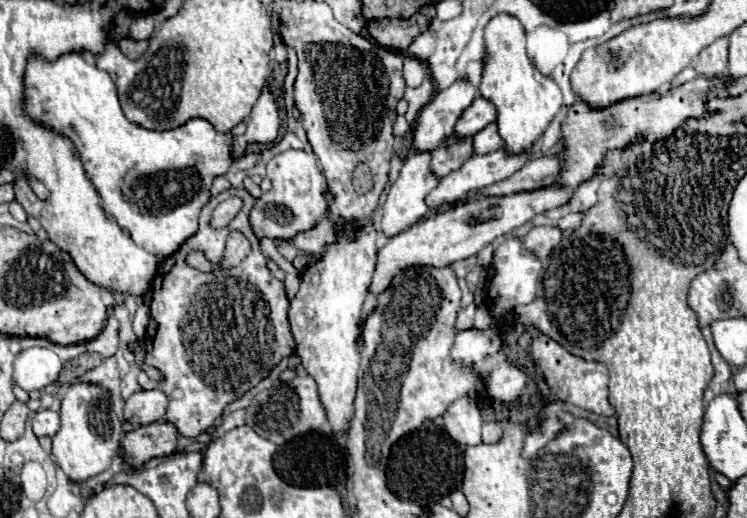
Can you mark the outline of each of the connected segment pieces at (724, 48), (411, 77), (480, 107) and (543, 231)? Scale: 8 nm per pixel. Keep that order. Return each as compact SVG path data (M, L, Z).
M722 36L718 40L714 40L710 46L706 46L698 58L696 58L696 70L700 74L722 74L726 72L728 66L728 36Z
M404 56L404 80L406 80L406 86L420 86L420 82L424 80L426 76L426 70L422 66L422 62L414 56Z
M482 96L474 98L474 102L462 112L462 116L456 122L454 136L464 138L464 136L474 136L482 128L486 128L490 122L496 120L496 108L492 108L492 102L484 100Z
M536 226L524 236L524 246L536 252L540 258L546 258L550 250L562 240L560 228L556 226Z

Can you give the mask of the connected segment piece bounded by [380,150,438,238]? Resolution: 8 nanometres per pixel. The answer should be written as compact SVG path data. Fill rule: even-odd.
M408 152L406 160L404 160L404 166L400 170L400 176L398 180L392 184L388 196L386 196L386 202L382 206L382 220L380 220L380 226L382 226L382 234L386 238L392 238L404 230L408 230L412 224L420 222L426 214L428 214L428 206L424 204L424 198L428 196L428 192L432 188L436 188L438 184L438 178L432 174L430 170L430 154L428 152Z

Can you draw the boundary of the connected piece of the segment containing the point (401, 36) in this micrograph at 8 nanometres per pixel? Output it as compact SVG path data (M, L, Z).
M372 20L366 24L370 36L382 44L384 48L396 48L396 50L406 50L412 40L420 34L416 20Z

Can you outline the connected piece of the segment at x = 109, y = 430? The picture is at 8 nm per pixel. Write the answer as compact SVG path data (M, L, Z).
M86 382L70 384L60 408L62 426L52 438L52 456L54 462L62 468L62 472L72 482L84 482L104 470L110 468L112 458L118 454L120 438L122 438L122 424L112 408L110 394Z

